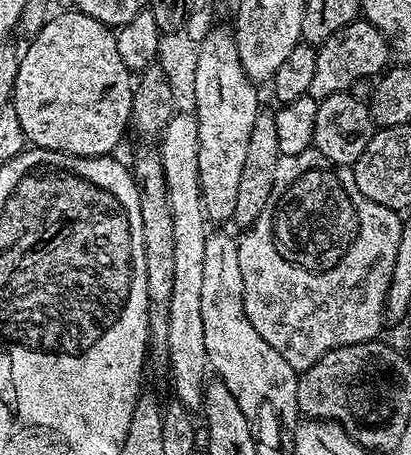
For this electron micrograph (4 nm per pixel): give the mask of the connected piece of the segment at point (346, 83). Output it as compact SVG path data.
M364 20L339 28L335 36L327 36L327 40L316 47L316 52L315 80L311 80L308 97L318 100L331 96L332 93L348 91L355 84L355 80L363 77L372 79L380 75L391 62L389 42L383 32L379 32L379 28Z

